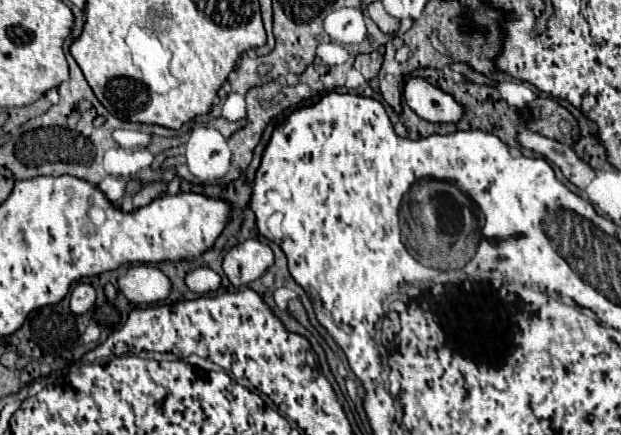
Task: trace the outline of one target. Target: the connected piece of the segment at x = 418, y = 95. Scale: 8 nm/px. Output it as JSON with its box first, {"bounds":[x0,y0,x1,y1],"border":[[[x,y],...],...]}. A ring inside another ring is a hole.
{"bounds":[404,78,464,122],"border":[[[410,78],[404,88],[408,106],[428,122],[458,122],[464,108],[440,88],[430,86],[424,78]]]}

